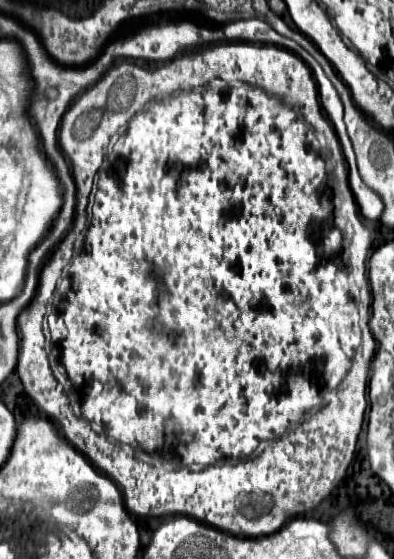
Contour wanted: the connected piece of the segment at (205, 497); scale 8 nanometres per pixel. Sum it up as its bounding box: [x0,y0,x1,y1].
[17,42,377,536]

